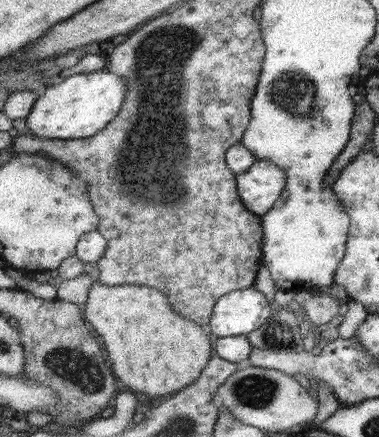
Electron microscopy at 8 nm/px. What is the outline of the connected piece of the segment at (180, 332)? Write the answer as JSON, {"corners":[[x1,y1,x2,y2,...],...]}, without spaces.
{"corners":[[96,281,87,302,87,320,105,338,115,374,132,393,149,398,175,394,193,385,209,365,211,340,191,320,175,314,159,290,147,286,107,286]]}

